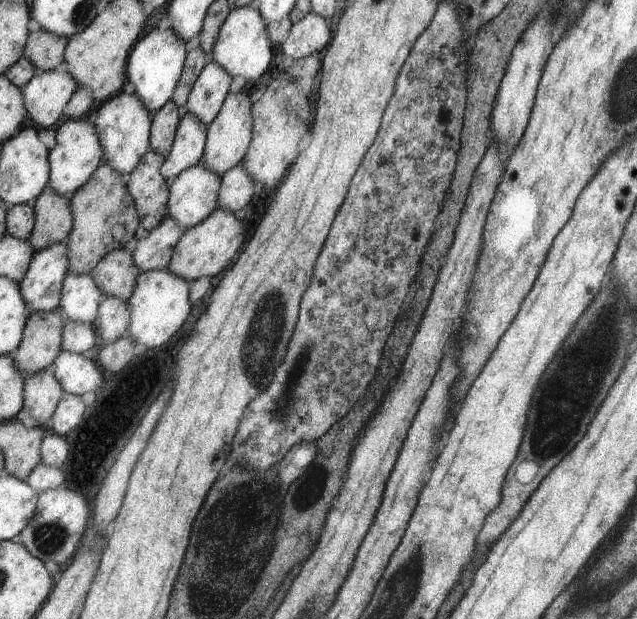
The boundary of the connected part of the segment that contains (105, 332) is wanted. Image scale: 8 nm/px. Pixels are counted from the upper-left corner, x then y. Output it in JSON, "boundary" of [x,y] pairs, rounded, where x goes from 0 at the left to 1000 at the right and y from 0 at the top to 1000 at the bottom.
{"boundary":[[[170,480],[157,491],[144,530],[151,543],[163,549],[163,556],[176,556],[188,546],[201,544],[204,504],[198,491],[188,481]]]}

